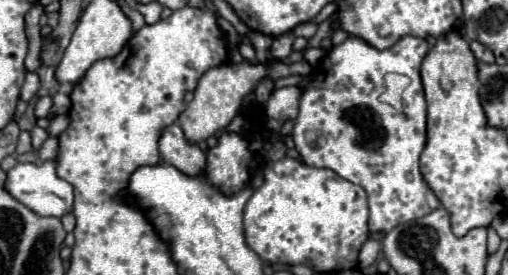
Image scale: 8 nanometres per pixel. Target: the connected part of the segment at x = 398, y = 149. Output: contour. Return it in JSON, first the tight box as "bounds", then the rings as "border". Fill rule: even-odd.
{"bounds":[292,35,440,233],"border":[[[406,35],[398,39],[392,47],[382,51],[368,45],[360,37],[348,37],[344,43],[334,45],[328,51],[328,55],[320,61],[300,97],[300,113],[292,129],[296,151],[300,153],[306,165],[332,169],[334,173],[338,173],[350,183],[360,185],[368,193],[368,207],[370,207],[368,225],[372,233],[378,231],[388,233],[396,225],[424,217],[440,207],[440,201],[428,189],[418,169],[418,159],[426,145],[427,135],[427,104],[420,81],[420,63],[426,53],[428,43],[422,37]],[[386,73],[400,73],[410,77],[410,85],[406,85],[400,95],[402,111],[394,109],[390,103],[380,101],[380,93],[384,91],[382,81]]]}

